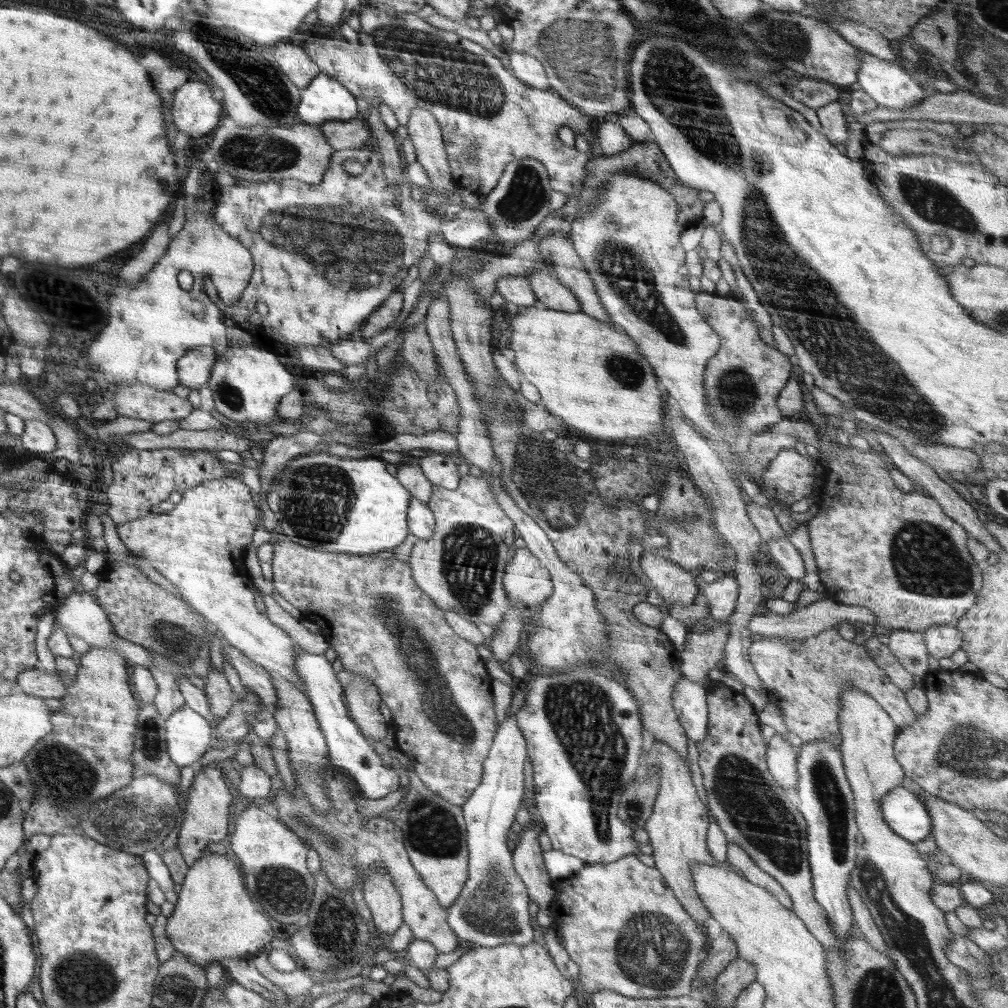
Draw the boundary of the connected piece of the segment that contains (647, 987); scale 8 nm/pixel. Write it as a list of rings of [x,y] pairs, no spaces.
[[[626,855],[610,863],[585,863],[570,877],[554,880],[553,887],[557,895],[551,903],[550,916],[564,940],[564,948],[579,966],[579,988],[588,998],[604,989],[643,999],[694,995],[692,981],[697,977],[699,954],[707,936],[698,930],[656,867],[647,866],[636,855]]]

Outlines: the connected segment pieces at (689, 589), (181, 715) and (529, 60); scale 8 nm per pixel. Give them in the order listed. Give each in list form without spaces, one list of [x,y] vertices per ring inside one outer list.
[[[646,552],[641,556],[635,561],[636,569],[645,582],[651,582],[652,589],[664,599],[664,605],[694,606],[699,586],[692,573],[656,554]]]
[[[184,706],[167,719],[167,751],[176,766],[193,766],[210,749],[211,724],[200,713]]]
[[[508,51],[514,78],[524,86],[536,90],[549,90],[547,74],[542,63],[531,54]]]

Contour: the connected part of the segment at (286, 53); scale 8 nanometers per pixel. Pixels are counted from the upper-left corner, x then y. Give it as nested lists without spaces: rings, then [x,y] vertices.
[[[282,44],[276,48],[276,62],[287,78],[302,90],[309,86],[322,72],[302,47]]]

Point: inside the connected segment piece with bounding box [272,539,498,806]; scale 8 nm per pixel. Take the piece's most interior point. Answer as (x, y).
(382, 627)

